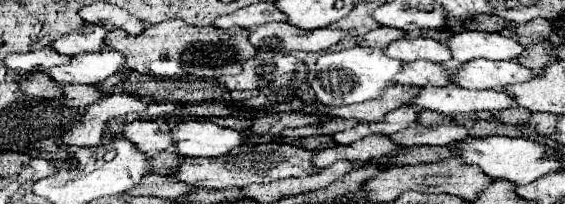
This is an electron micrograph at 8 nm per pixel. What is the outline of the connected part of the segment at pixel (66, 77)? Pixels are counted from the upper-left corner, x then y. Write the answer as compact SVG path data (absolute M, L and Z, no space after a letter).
M101 50L77 54L65 66L55 66L47 70L51 78L61 84L99 84L105 78L117 74L125 68L125 56L117 54L117 50Z

